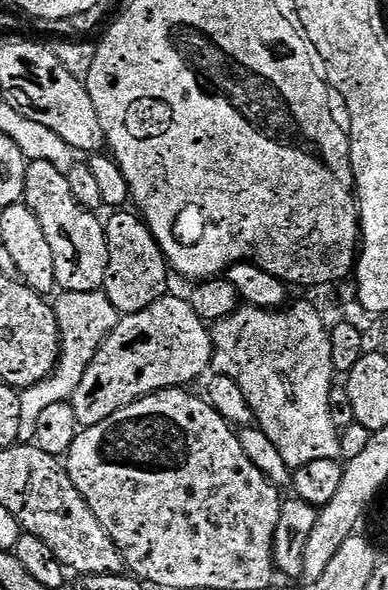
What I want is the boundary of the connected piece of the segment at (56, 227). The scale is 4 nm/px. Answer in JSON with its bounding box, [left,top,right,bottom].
[23,160,109,292]

